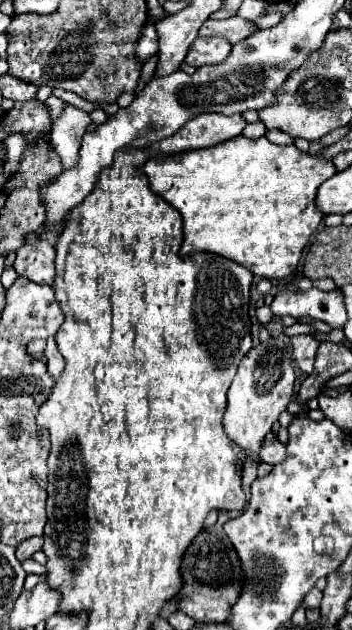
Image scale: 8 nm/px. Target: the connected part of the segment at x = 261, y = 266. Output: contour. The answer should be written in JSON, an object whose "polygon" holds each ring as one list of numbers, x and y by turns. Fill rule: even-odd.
{"polygon":[[238,135,238,139,230,139,226,143,186,151,186,153,158,153,152,155,140,167,152,185,152,191,160,195,166,203,180,211,184,221,184,241,180,255,188,257,192,253,214,253,226,259,232,259,244,265,254,275,266,279,282,279,288,277,300,257,304,245,310,241,310,235,322,221,322,213,316,209,316,191,318,187,336,173,332,161,318,159,310,153,300,153,294,145,274,145,266,137,256,141]]}

